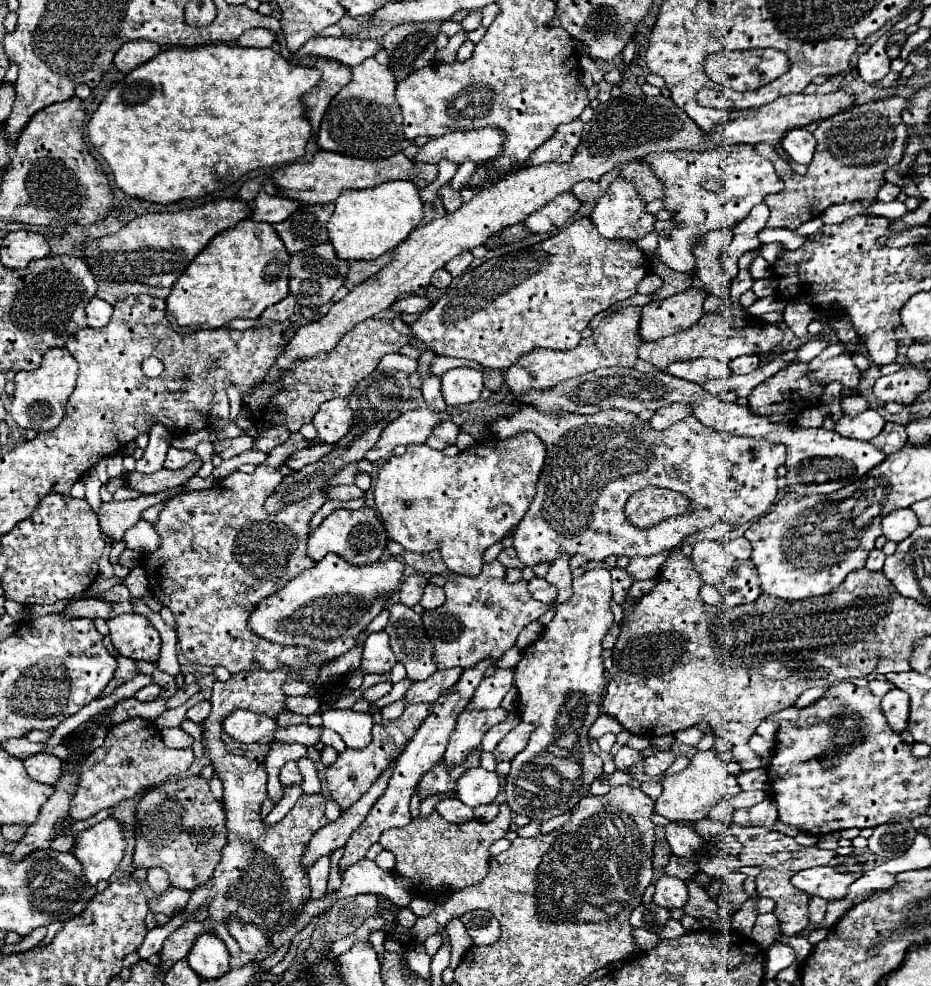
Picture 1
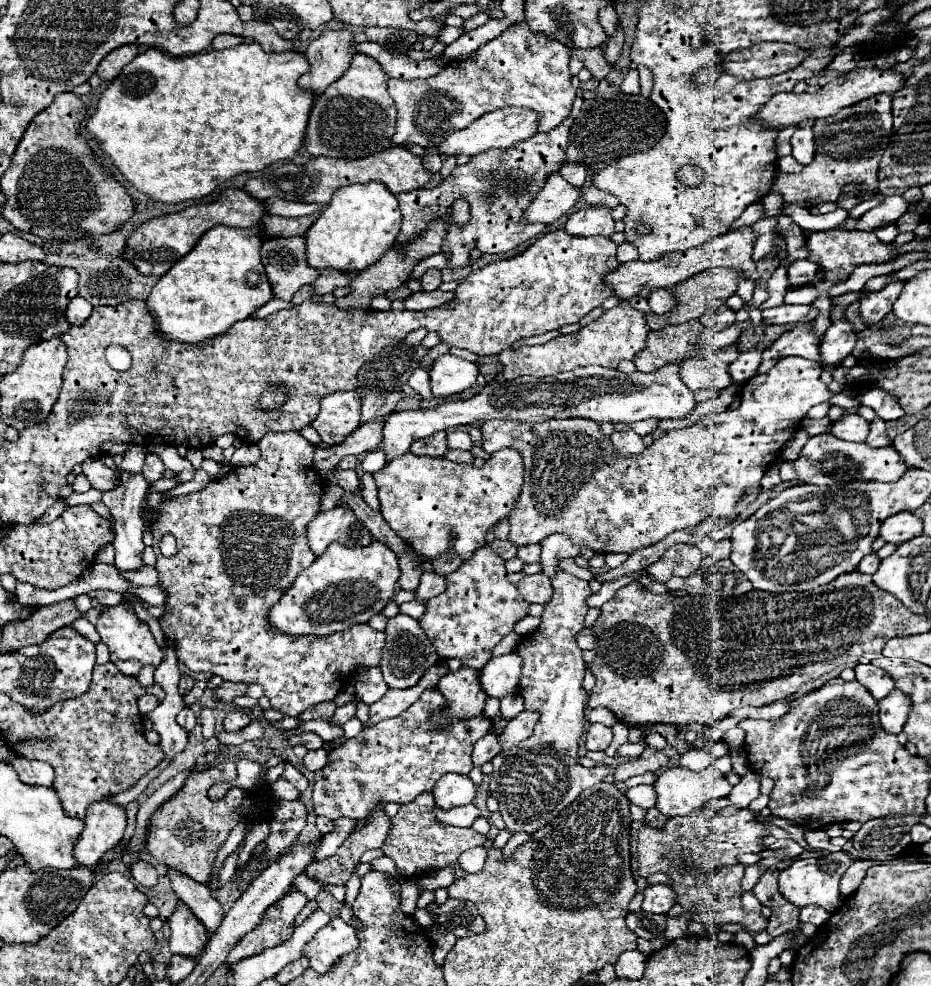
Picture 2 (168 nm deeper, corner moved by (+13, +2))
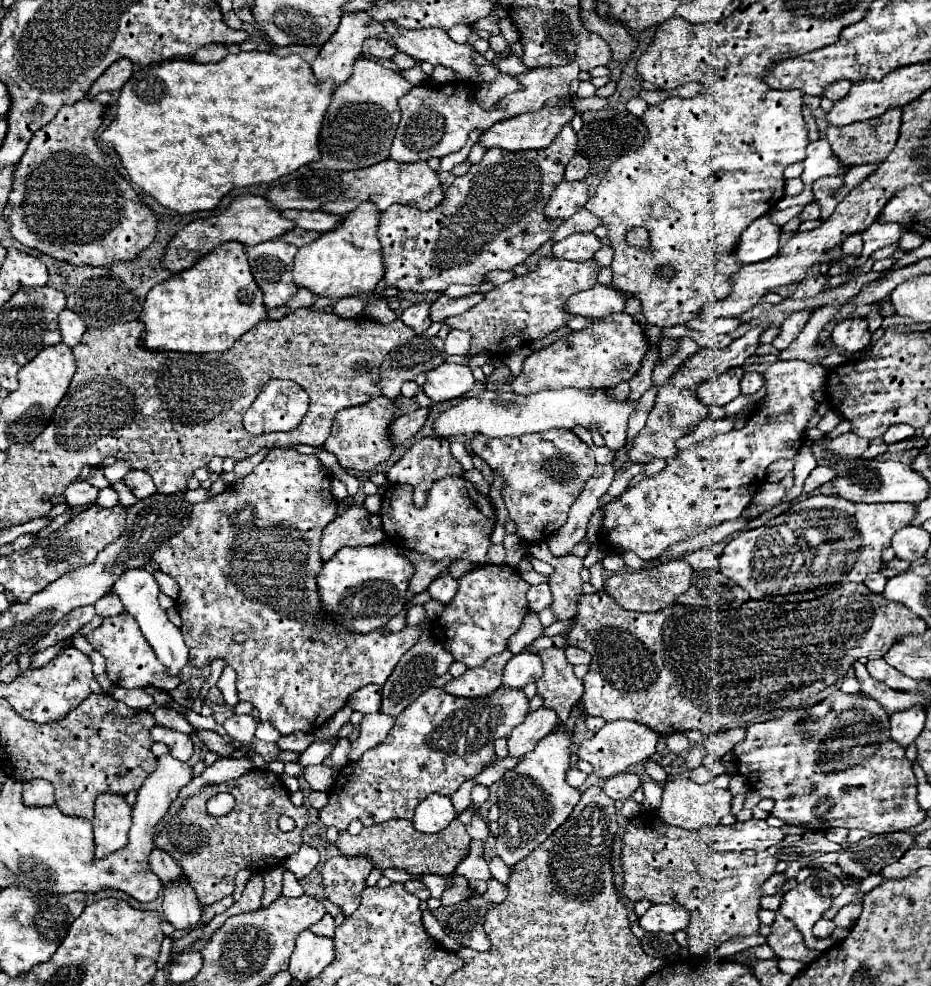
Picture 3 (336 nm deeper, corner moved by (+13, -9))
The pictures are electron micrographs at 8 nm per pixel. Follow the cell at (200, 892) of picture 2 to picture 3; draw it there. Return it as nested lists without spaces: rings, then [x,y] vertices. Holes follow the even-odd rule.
[[[154,848],[150,852],[150,868],[164,884],[170,884],[182,876],[182,868],[176,864],[176,860],[160,848]]]

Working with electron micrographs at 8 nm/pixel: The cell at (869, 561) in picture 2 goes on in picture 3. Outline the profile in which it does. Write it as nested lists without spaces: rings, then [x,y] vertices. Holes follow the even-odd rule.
[[[870,574],[870,576],[866,576],[866,580],[864,580],[864,584],[874,592],[874,594],[882,594],[884,592],[884,586],[886,586],[886,578],[884,578],[884,574]]]

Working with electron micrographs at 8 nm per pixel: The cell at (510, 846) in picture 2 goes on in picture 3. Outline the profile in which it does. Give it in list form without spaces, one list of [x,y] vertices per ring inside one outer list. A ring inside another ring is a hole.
[[[492,878],[488,882],[488,890],[482,896],[470,896],[468,900],[462,900],[454,906],[440,906],[432,914],[450,938],[462,942],[472,950],[484,952],[490,948],[490,940],[482,928],[484,916],[488,908],[500,904],[506,898],[506,894],[506,886]]]

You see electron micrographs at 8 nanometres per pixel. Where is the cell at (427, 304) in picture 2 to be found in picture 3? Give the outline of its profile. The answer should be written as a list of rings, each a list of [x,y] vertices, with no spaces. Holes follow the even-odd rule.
[[[474,292],[470,296],[462,296],[462,298],[448,298],[446,294],[442,294],[430,308],[430,318],[432,322],[444,322],[450,316],[458,316],[466,310],[470,310],[474,304],[482,302],[484,292]]]

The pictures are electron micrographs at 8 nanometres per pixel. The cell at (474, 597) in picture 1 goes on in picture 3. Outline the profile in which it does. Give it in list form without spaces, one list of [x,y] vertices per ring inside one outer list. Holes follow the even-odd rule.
[[[478,566],[460,578],[460,588],[442,616],[434,620],[432,632],[436,640],[458,662],[468,668],[484,664],[492,654],[506,650],[506,640],[518,632],[522,618],[528,614],[526,592],[530,584],[522,580],[510,566]]]

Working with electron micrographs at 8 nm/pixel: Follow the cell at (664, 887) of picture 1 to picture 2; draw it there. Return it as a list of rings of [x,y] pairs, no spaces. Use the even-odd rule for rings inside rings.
[[[648,885],[644,889],[642,909],[648,913],[666,913],[676,903],[676,893],[668,885]]]

